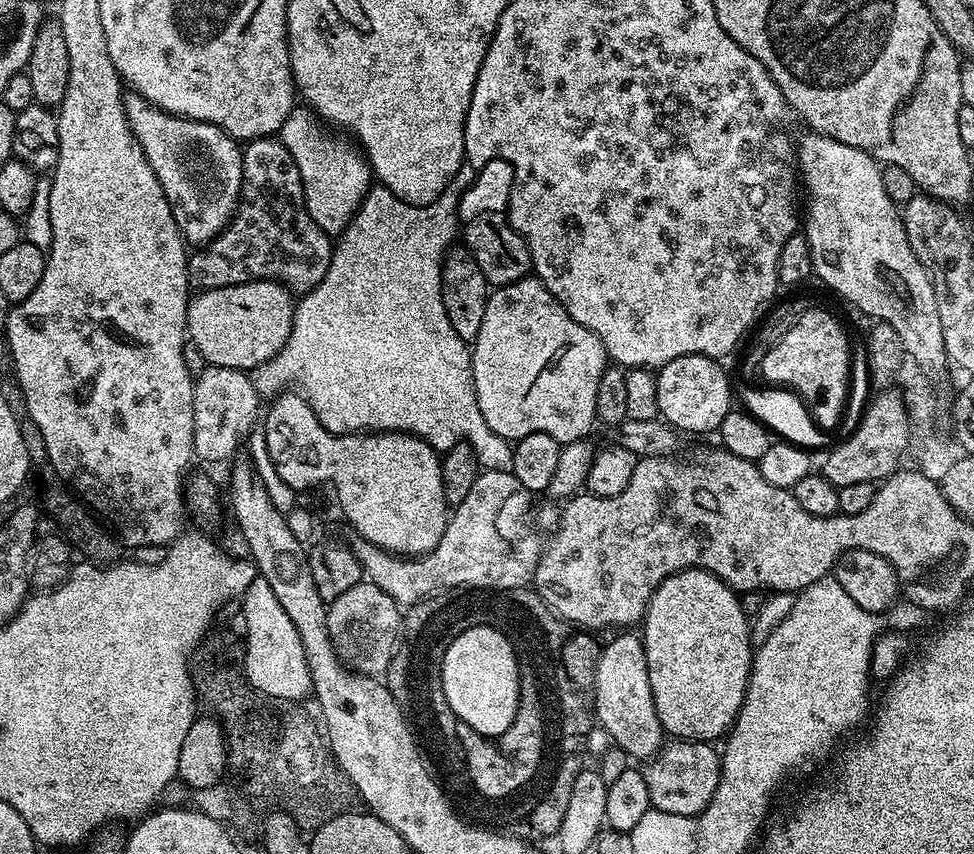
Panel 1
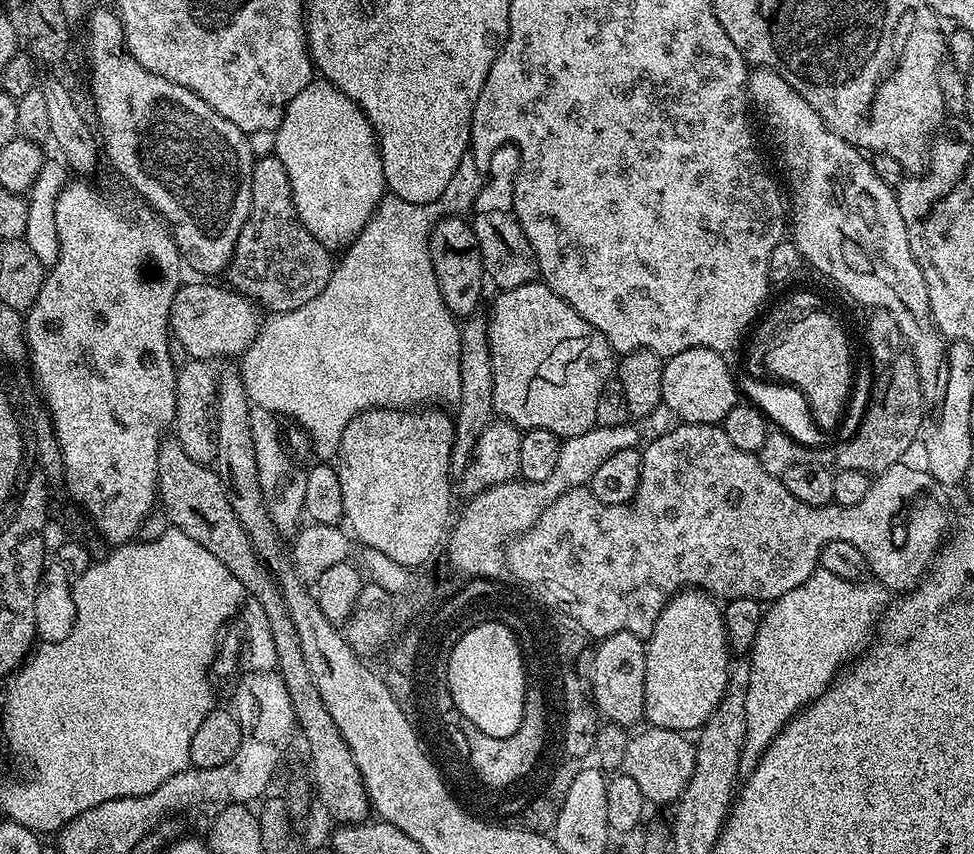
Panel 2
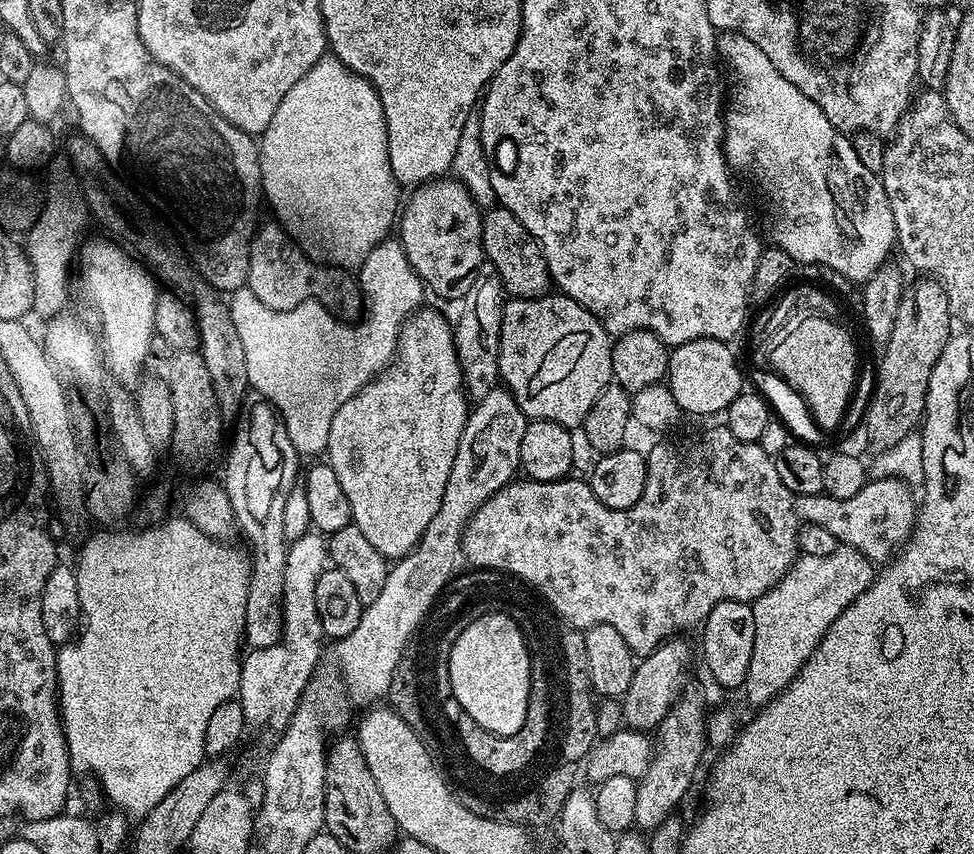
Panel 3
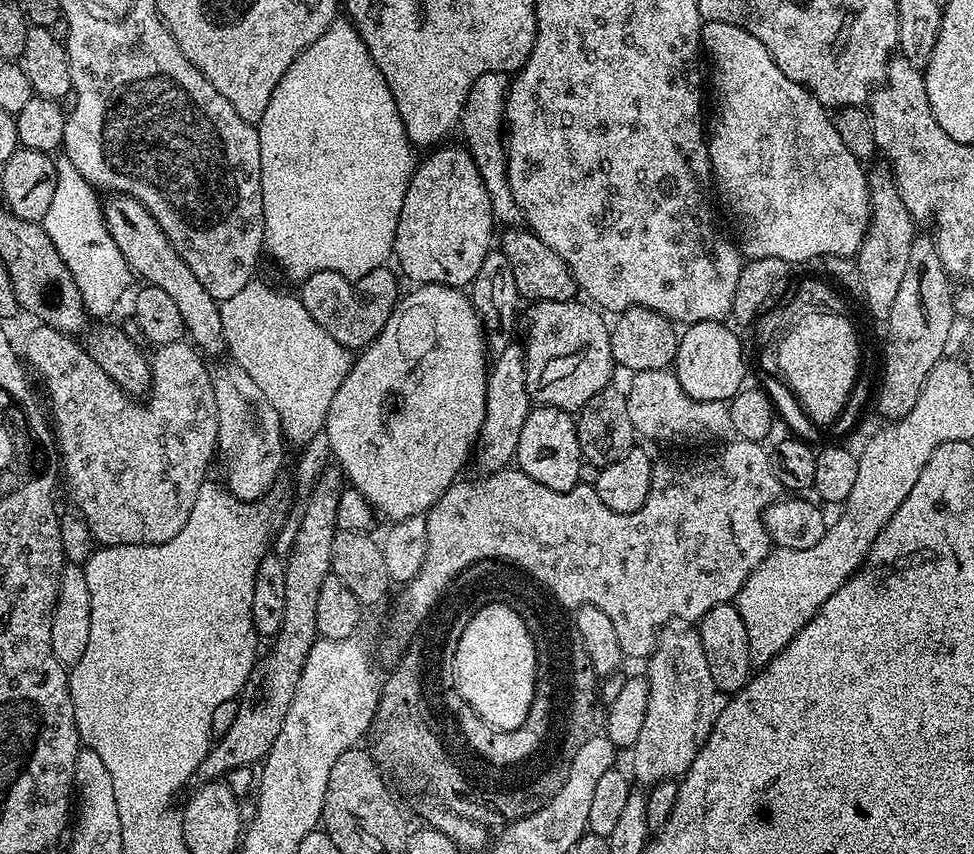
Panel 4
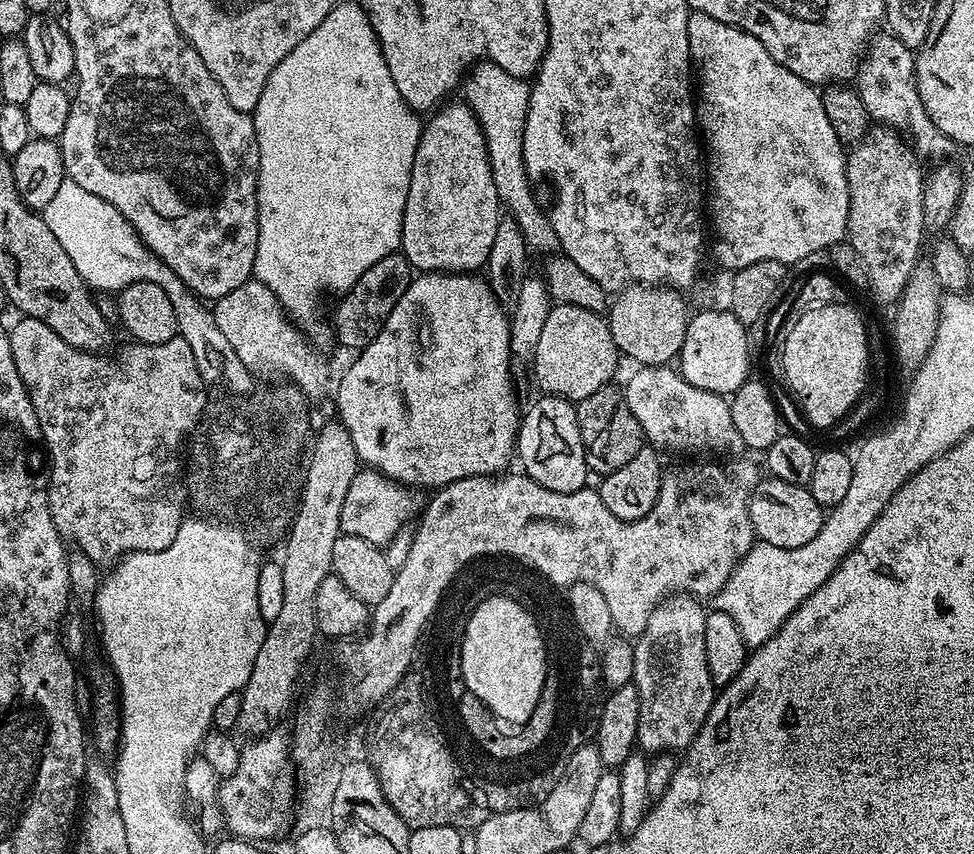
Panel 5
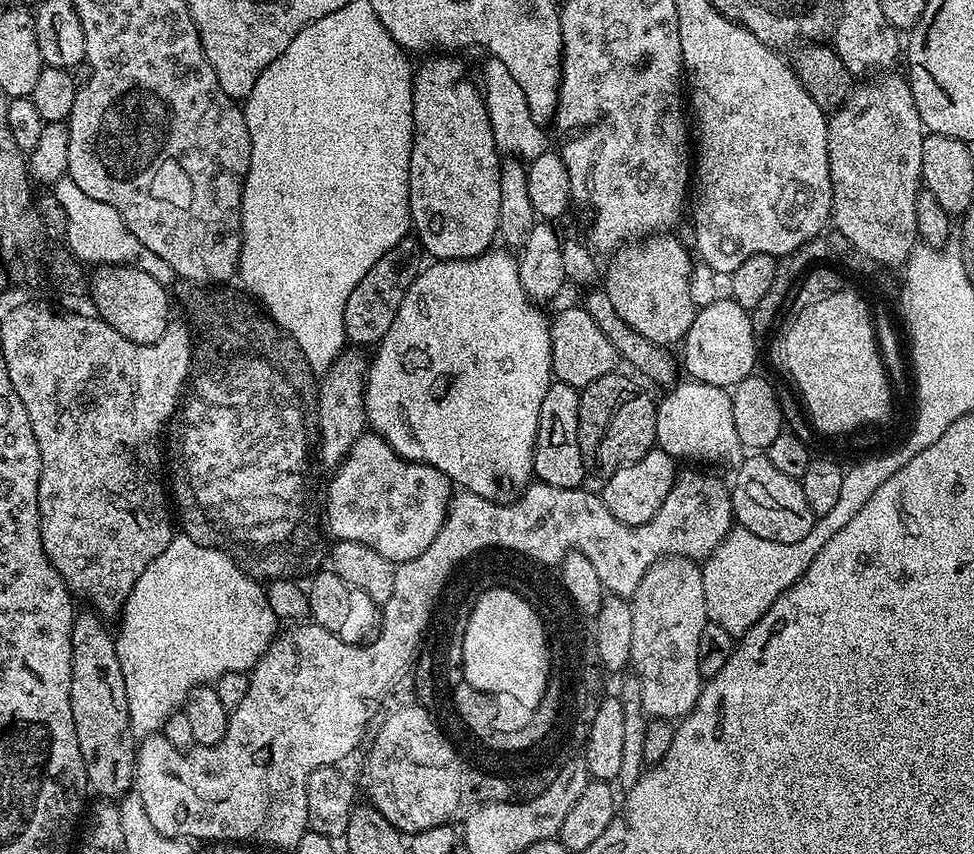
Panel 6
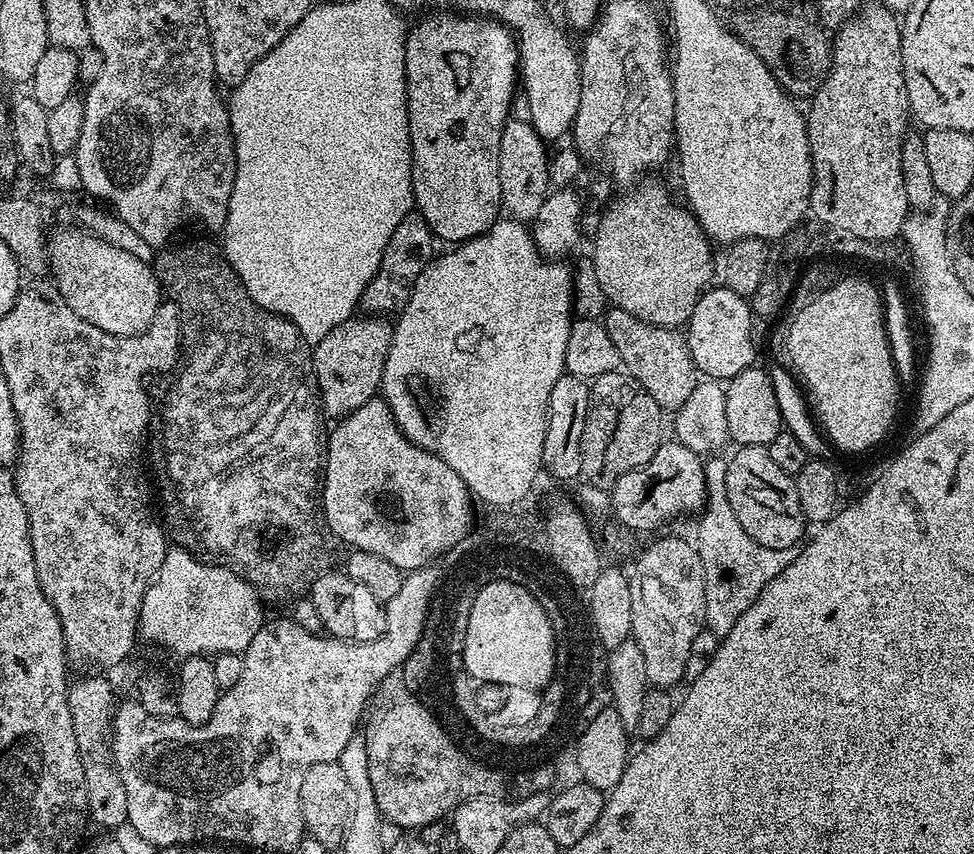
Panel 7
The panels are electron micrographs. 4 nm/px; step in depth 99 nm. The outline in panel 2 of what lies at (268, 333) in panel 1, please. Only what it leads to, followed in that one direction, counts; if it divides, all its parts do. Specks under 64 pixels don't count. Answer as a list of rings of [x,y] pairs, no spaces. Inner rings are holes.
[[[200,282],[204,284],[181,283],[179,290],[174,294],[174,302],[170,306],[168,327],[173,341],[180,343],[180,348],[185,352],[185,357],[205,362],[215,361],[215,356],[243,357],[245,350],[254,342],[260,333],[262,312],[253,301],[240,292],[233,292],[227,286],[219,288],[216,282]]]

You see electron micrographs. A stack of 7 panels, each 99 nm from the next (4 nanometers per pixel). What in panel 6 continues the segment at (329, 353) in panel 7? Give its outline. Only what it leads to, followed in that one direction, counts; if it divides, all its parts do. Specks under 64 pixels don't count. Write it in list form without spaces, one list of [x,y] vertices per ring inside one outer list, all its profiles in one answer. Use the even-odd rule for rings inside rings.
[[[351,350],[345,351],[333,363],[328,375],[323,377],[318,388],[317,427],[318,460],[335,470],[346,458],[350,446],[364,435],[366,417],[364,414],[364,381],[368,379],[367,359],[355,356]]]

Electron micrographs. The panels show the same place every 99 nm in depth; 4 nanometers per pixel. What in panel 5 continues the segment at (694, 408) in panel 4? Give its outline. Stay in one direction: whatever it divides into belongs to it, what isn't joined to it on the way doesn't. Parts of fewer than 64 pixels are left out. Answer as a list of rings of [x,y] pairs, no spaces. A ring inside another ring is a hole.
[[[639,365],[635,370],[624,385],[624,393],[651,447],[678,454],[722,452],[738,456],[745,451],[735,429],[731,403],[725,397],[690,385],[669,365]]]

